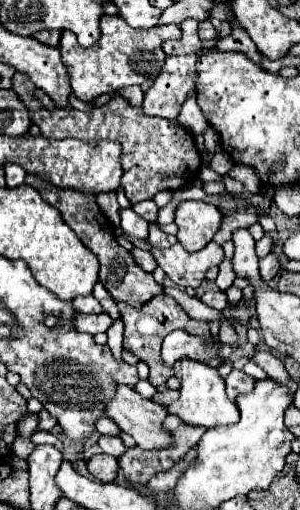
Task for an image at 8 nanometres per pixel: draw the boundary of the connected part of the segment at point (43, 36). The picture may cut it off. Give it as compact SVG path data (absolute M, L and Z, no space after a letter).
M53 29L53 31L39 31L33 35L37 41L45 43L45 45L51 45L51 47L57 47L59 41L61 41L61 31Z

